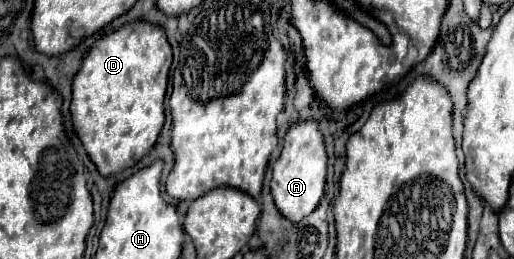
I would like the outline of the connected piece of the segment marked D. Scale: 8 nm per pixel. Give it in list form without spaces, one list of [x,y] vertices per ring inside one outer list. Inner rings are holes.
[[[133,21],[101,37],[87,53],[73,79],[71,117],[89,159],[103,177],[121,173],[141,161],[155,145],[165,121],[165,91],[171,47],[161,27]]]

